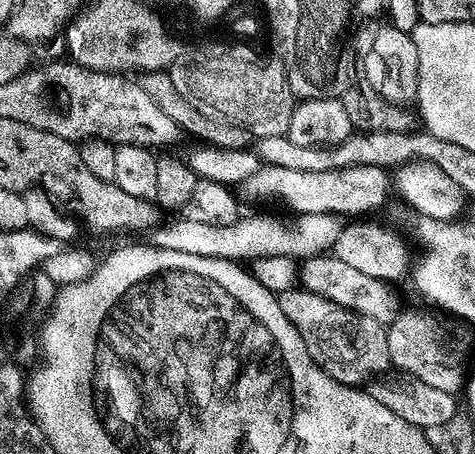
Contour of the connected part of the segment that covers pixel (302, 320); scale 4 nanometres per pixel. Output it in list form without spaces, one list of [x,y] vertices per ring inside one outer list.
[[[291,287],[277,294],[277,301],[284,317],[294,324],[302,337],[310,357],[338,382],[359,386],[383,374],[382,371],[391,366],[387,330],[383,324],[303,287]]]

